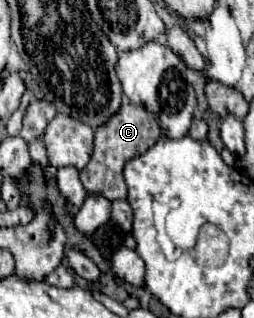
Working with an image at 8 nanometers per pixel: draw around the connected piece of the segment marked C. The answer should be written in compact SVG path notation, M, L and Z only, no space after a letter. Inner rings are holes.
M122 104L122 108L104 124L96 130L94 134L94 154L90 162L86 164L84 170L80 170L80 180L88 192L100 192L100 196L108 200L118 200L126 198L128 188L122 176L124 164L140 154L144 154L152 144L156 144L160 134L158 118L152 116L150 112L142 110L140 106L134 104Z

